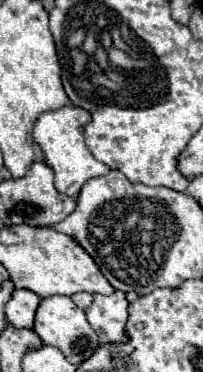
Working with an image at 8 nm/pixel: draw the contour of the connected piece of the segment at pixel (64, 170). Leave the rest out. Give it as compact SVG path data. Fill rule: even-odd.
M63 106L55 112L45 112L37 118L33 128L33 142L41 146L45 154L45 164L55 172L55 188L61 194L77 196L81 186L95 176L103 176L109 172L107 164L95 160L83 142L83 124L87 124L89 116L81 108Z

